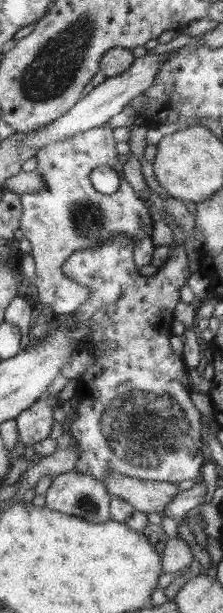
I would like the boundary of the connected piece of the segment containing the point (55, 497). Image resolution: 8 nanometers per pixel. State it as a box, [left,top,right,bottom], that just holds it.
[47,470,112,523]

